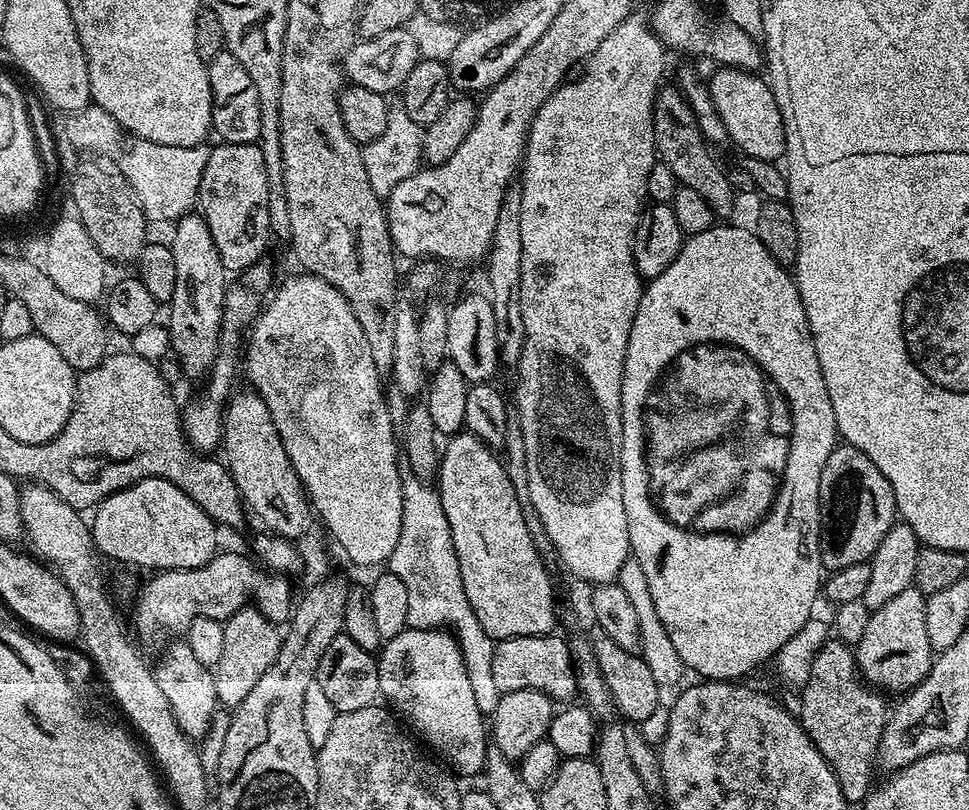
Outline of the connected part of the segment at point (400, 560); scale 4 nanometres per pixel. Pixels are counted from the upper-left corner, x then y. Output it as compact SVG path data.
M407 475L403 480L402 533L394 553L386 562L389 571L395 572L405 583L409 595L406 620L409 628L432 629L448 627L459 642L470 686L474 689L474 702L486 718L498 710L501 693L494 682L494 650L496 644L482 630L482 622L470 609L466 590L462 587L461 568L454 554L450 524L441 508L439 491L429 483Z

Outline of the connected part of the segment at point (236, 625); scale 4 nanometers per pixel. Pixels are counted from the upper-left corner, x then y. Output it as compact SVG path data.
M242 606L229 620L223 621L223 625L223 649L214 669L214 686L221 705L235 706L258 686L258 678L262 678L262 674L270 670L274 658L278 658L282 632L254 606Z

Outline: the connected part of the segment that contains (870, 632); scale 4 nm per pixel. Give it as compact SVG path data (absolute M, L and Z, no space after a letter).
M914 586L907 588L892 601L886 602L886 606L878 606L870 622L866 622L866 631L854 645L854 655L861 677L873 689L907 694L918 687L932 669L934 650L926 634L927 601L928 597Z

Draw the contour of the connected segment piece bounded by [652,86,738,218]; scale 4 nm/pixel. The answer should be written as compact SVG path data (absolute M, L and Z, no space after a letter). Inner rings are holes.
M676 86L661 87L656 93L656 101L652 107L654 110L654 138L656 139L656 155L659 163L670 166L677 185L694 190L702 194L706 202L711 206L713 213L720 218L728 218L732 212L732 203L738 200L736 192L733 191L731 182L728 181L729 173L716 165L712 157L713 149L704 139L702 131L699 130L698 118L694 110L688 105L686 98Z

